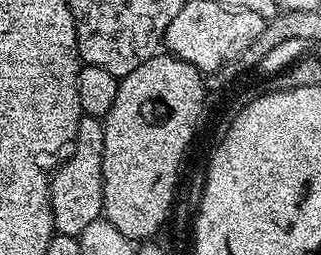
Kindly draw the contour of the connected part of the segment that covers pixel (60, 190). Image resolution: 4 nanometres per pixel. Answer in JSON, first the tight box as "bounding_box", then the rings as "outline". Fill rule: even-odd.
{"bounding_box":[50,116,105,236],"outline":[[[86,116],[79,119],[79,127],[73,145],[66,155],[67,163],[60,165],[50,175],[51,211],[53,224],[60,234],[78,236],[93,220],[103,213],[103,153],[105,152],[105,132],[98,118]]]}

